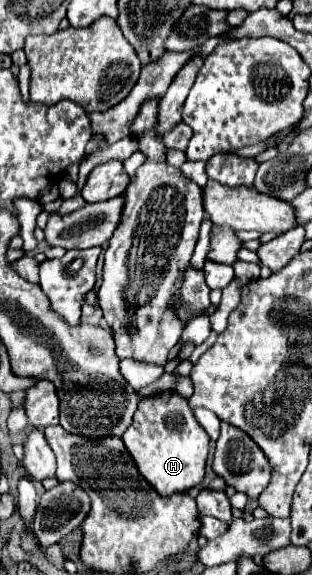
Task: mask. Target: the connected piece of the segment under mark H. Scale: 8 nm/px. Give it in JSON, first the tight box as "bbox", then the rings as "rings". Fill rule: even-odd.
{"bbox":[122,390,208,496],"rings":[[[174,390],[142,398],[134,412],[134,420],[124,432],[122,440],[132,460],[136,462],[138,472],[156,492],[164,496],[174,492],[188,492],[204,478],[204,464],[208,458],[208,434],[196,422],[188,400]]]}

